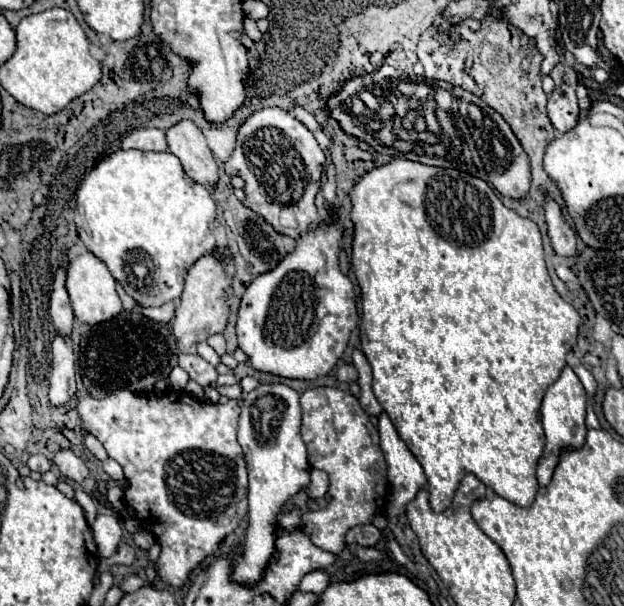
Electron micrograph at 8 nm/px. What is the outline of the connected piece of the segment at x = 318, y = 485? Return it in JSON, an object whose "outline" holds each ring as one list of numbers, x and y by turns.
{"outline":[[322,470,310,472,310,484,304,488,308,498,318,502,318,506,324,506,324,494,328,492,328,474]]}

